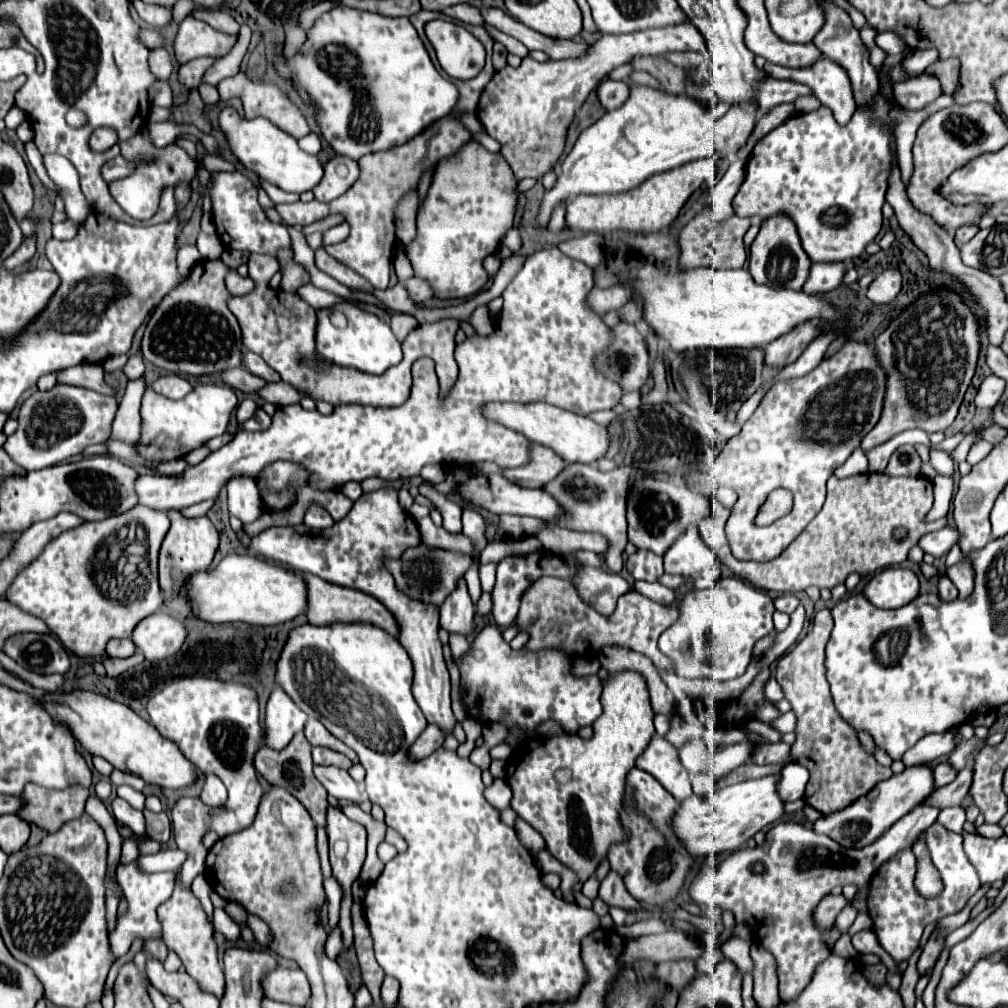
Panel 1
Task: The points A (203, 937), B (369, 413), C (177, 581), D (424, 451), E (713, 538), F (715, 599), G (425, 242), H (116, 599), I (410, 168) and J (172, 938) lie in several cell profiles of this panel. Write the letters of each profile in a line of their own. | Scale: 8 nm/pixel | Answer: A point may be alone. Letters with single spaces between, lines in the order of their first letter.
A J
B D
C
E
F
G
H
I

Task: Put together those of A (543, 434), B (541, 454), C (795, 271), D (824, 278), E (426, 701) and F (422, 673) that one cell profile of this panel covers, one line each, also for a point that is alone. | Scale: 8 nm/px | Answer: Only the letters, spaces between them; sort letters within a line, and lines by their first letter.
A
B
C
D
E F

